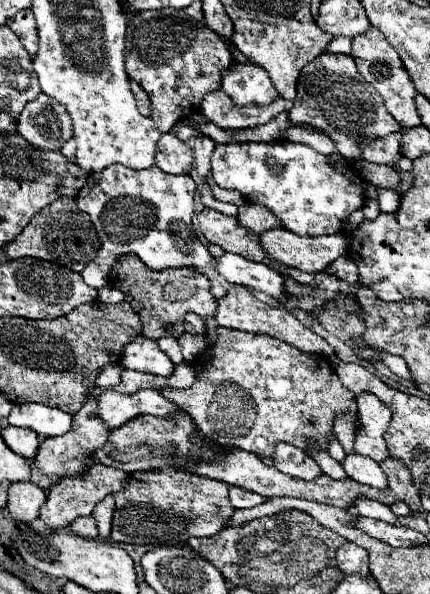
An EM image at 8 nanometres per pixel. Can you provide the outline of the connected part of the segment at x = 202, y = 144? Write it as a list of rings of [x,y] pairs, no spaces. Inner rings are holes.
[[[198,137],[194,141],[194,159],[196,159],[196,171],[200,177],[206,179],[211,170],[211,157],[216,143],[210,137]]]

